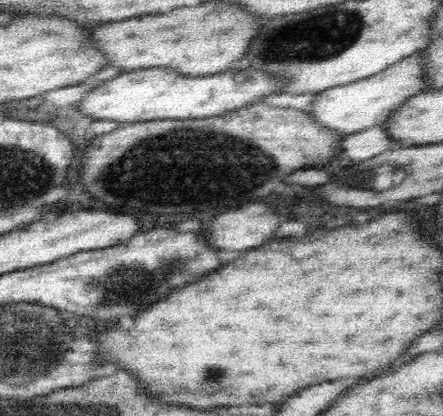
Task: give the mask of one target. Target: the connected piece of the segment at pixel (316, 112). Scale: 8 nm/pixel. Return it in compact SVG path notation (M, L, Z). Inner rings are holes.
M416 53L372 77L354 83L332 87L317 94L313 108L306 113L324 127L332 128L342 135L355 134L374 126L384 126L392 111L402 107L414 95L426 92L422 55Z

